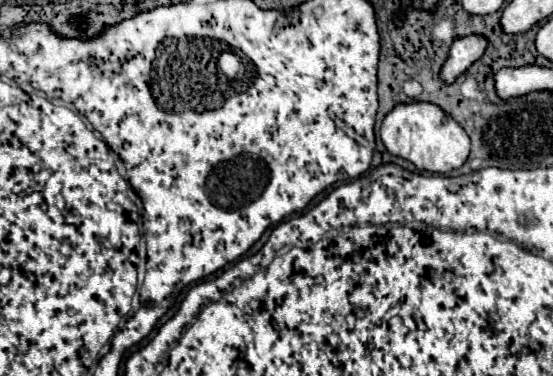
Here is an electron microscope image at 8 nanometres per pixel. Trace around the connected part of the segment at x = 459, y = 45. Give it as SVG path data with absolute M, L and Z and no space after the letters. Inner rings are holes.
M464 36L464 38L456 38L452 48L450 48L450 56L442 68L442 80L444 82L454 82L464 70L470 68L472 62L476 62L486 48L486 38L484 36Z

